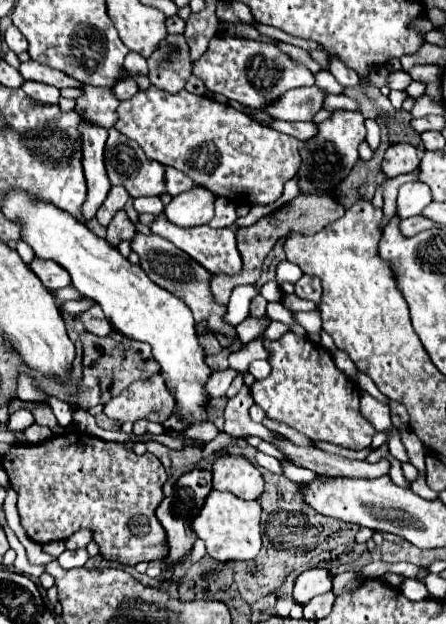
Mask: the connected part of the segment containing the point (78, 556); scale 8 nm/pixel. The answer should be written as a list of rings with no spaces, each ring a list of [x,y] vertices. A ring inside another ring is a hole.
[[[80,548],[80,550],[64,550],[58,556],[58,562],[60,562],[62,568],[78,568],[78,566],[84,566],[86,560],[88,560],[86,548]]]

